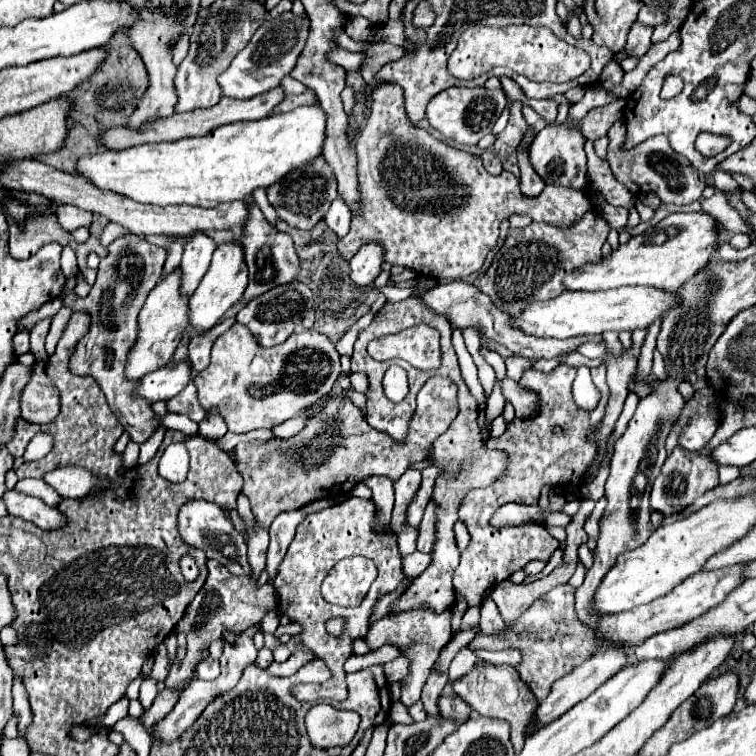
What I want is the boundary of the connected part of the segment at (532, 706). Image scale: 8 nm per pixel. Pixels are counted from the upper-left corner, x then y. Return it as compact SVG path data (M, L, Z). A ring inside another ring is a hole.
M484 663L480 667L476 667L474 671L470 671L468 675L456 679L452 683L454 693L460 695L474 711L478 711L484 717L496 717L496 719L504 719L510 723L510 735L512 735L512 745L516 755L520 753L520 749L524 747L526 737L530 737L534 733L534 723L536 723L536 695L528 689L528 685L520 679L520 675L516 673L516 669L508 667L508 665L490 665Z

